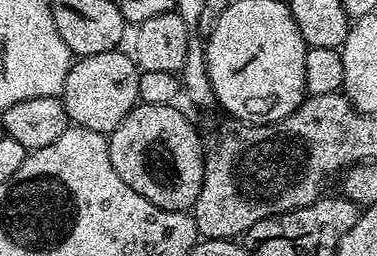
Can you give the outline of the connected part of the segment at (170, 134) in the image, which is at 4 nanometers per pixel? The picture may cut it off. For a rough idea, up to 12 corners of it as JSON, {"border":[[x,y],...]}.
{"border":[[137,102],[108,135],[134,193],[188,211],[206,143],[179,106]]}

